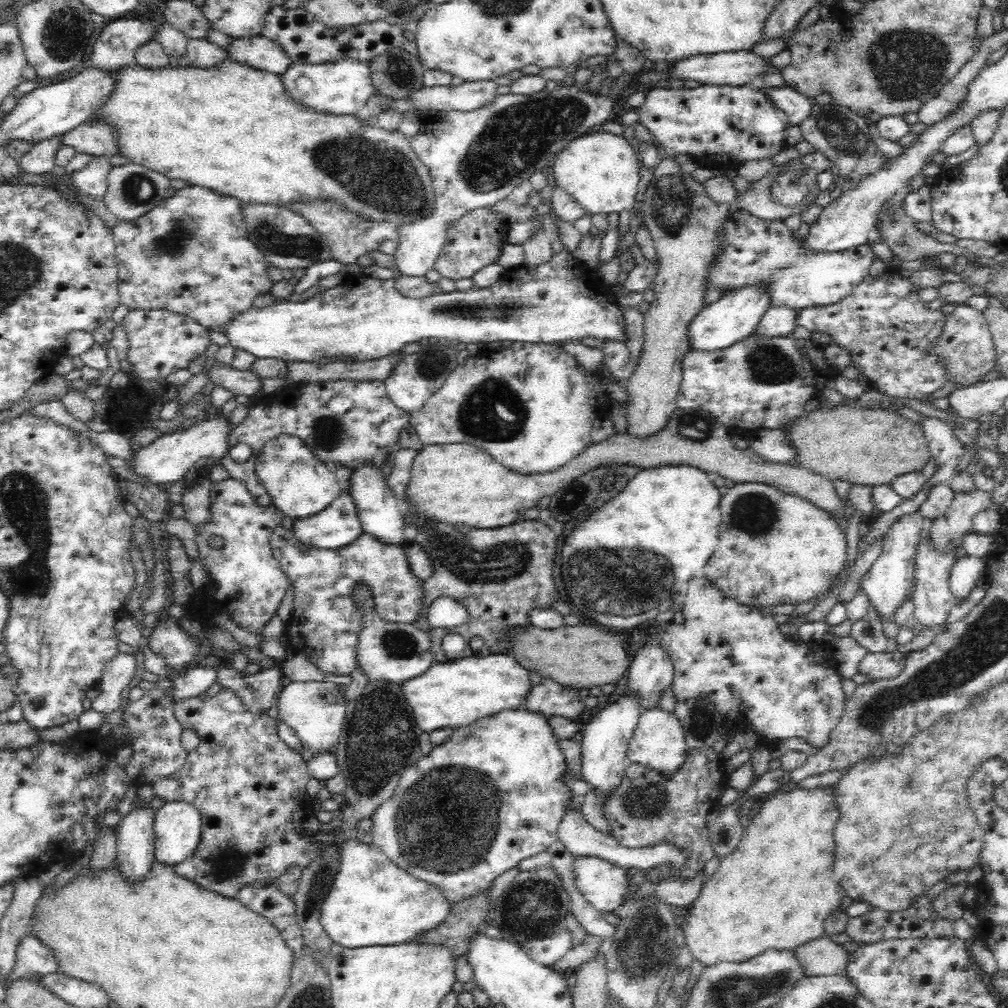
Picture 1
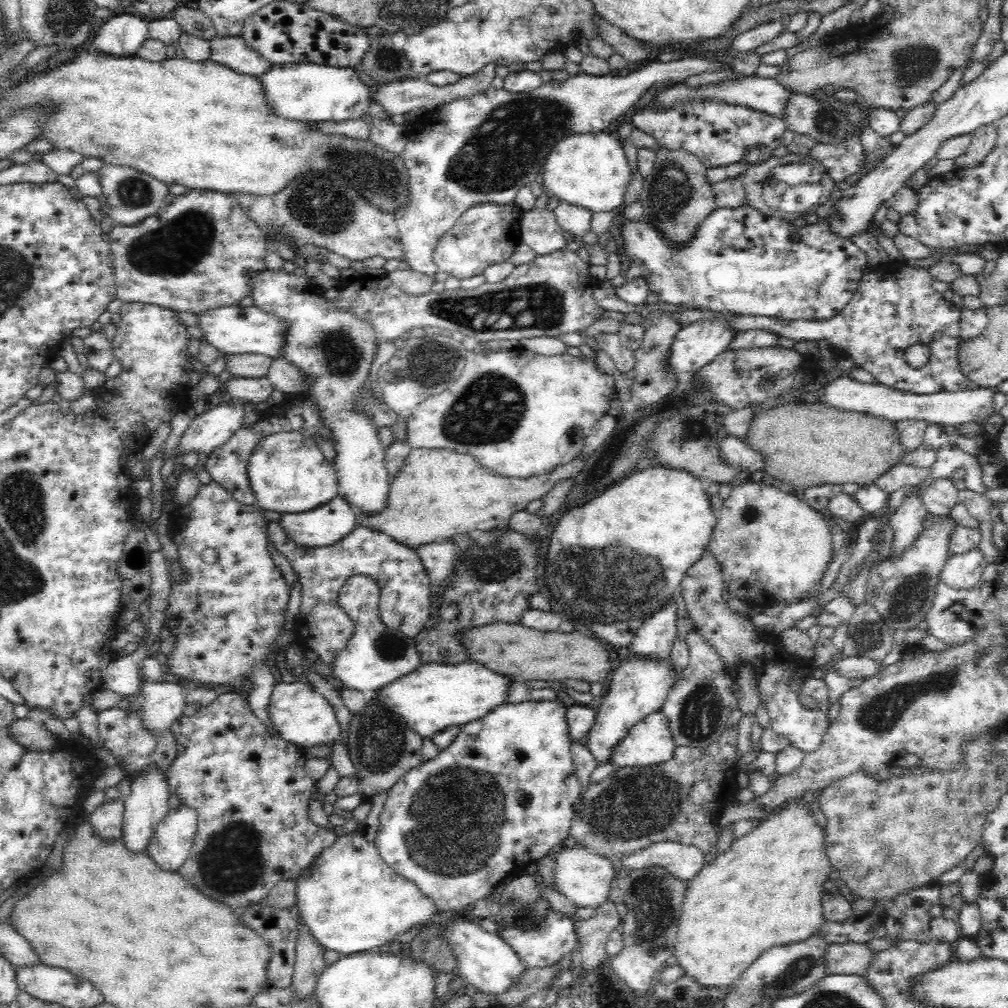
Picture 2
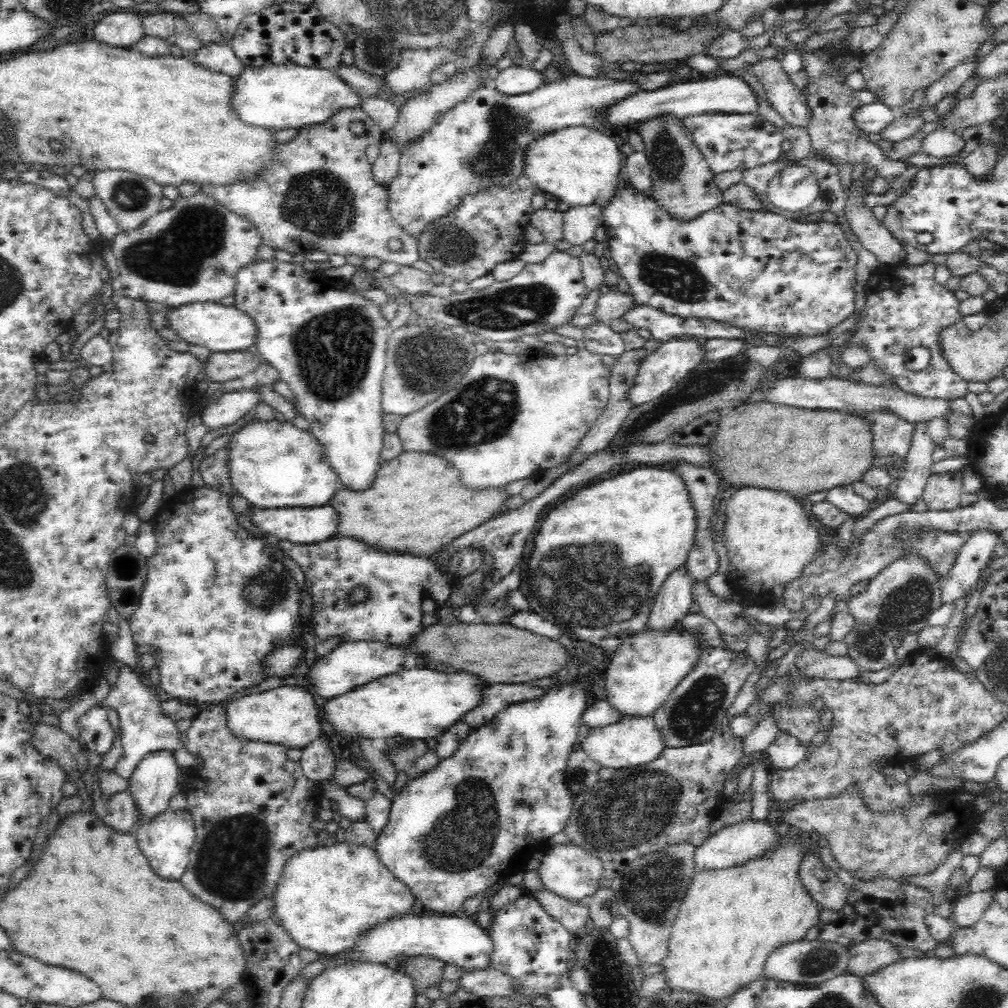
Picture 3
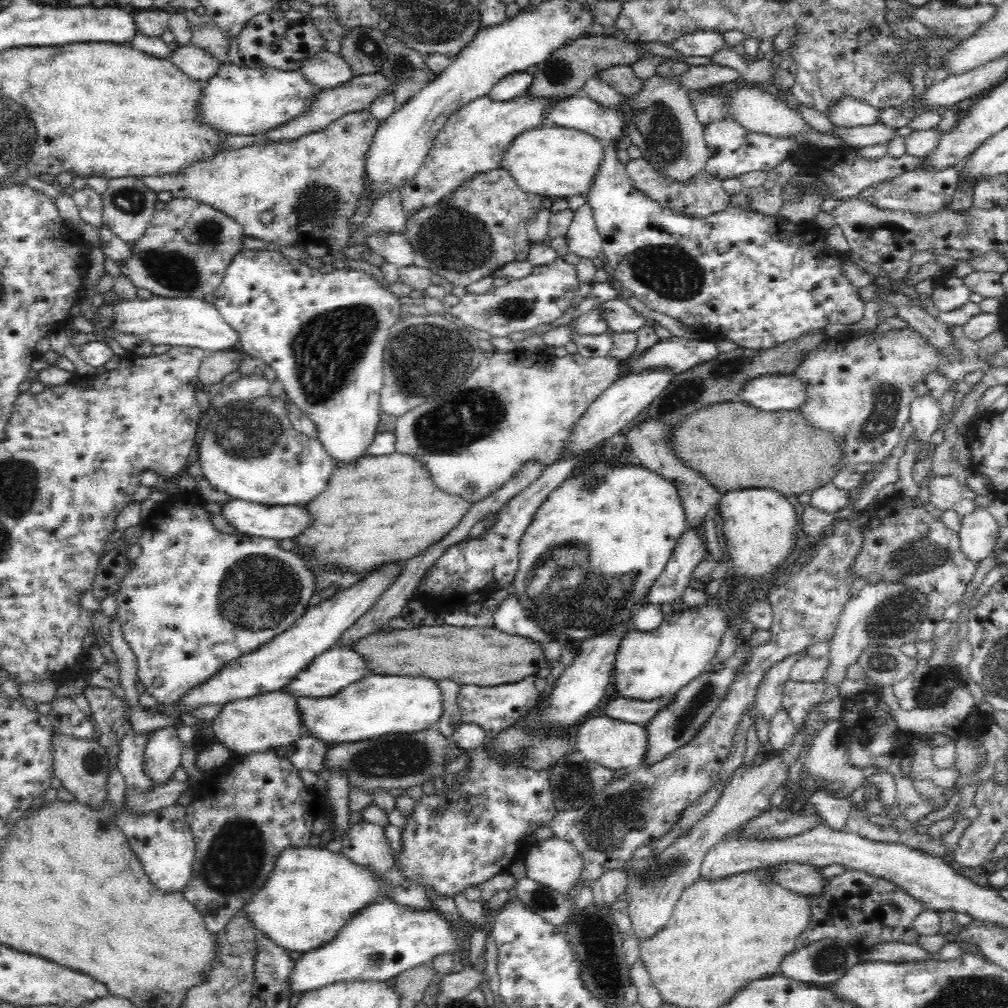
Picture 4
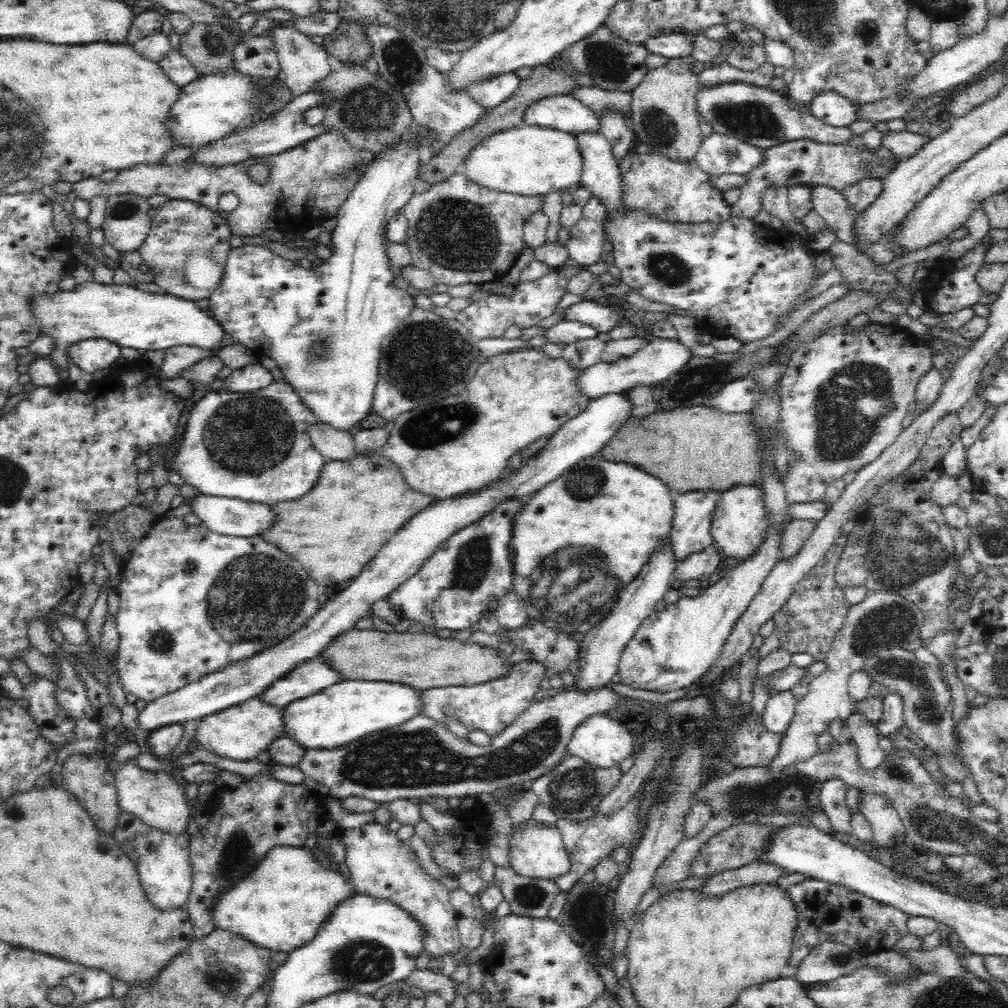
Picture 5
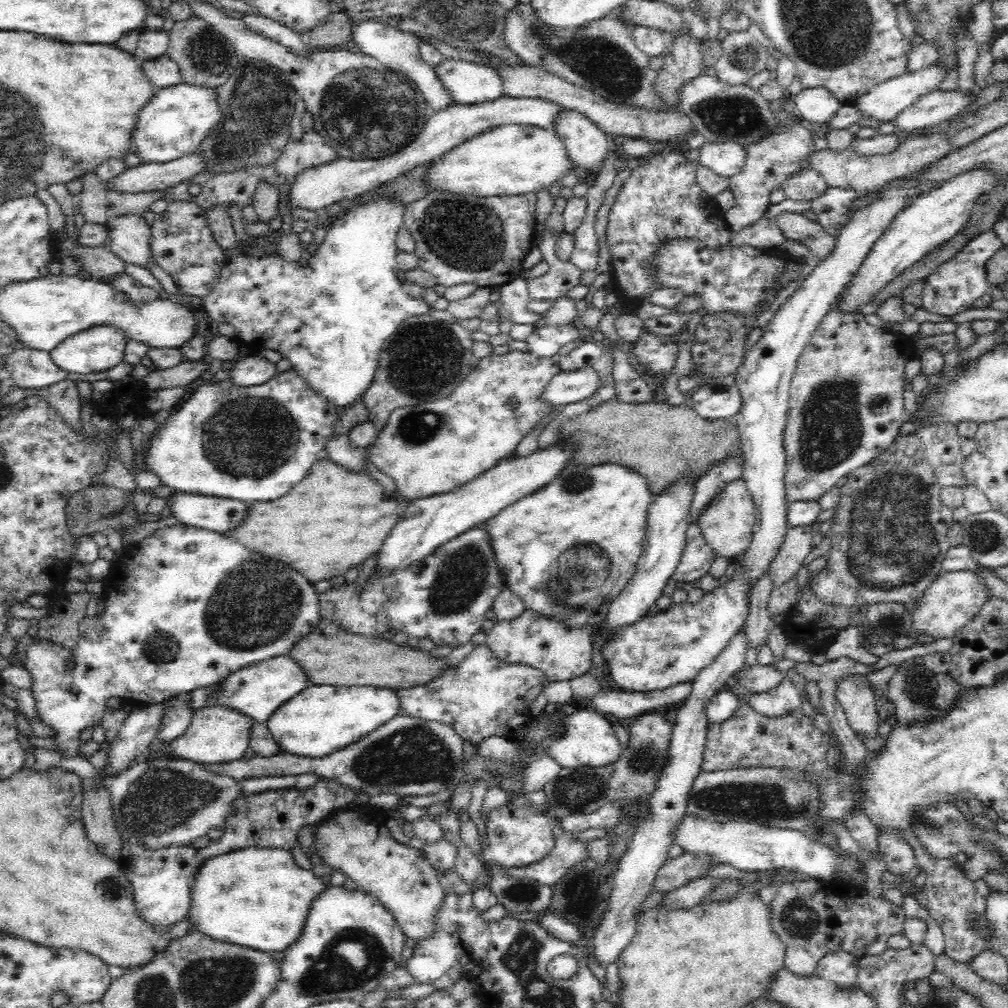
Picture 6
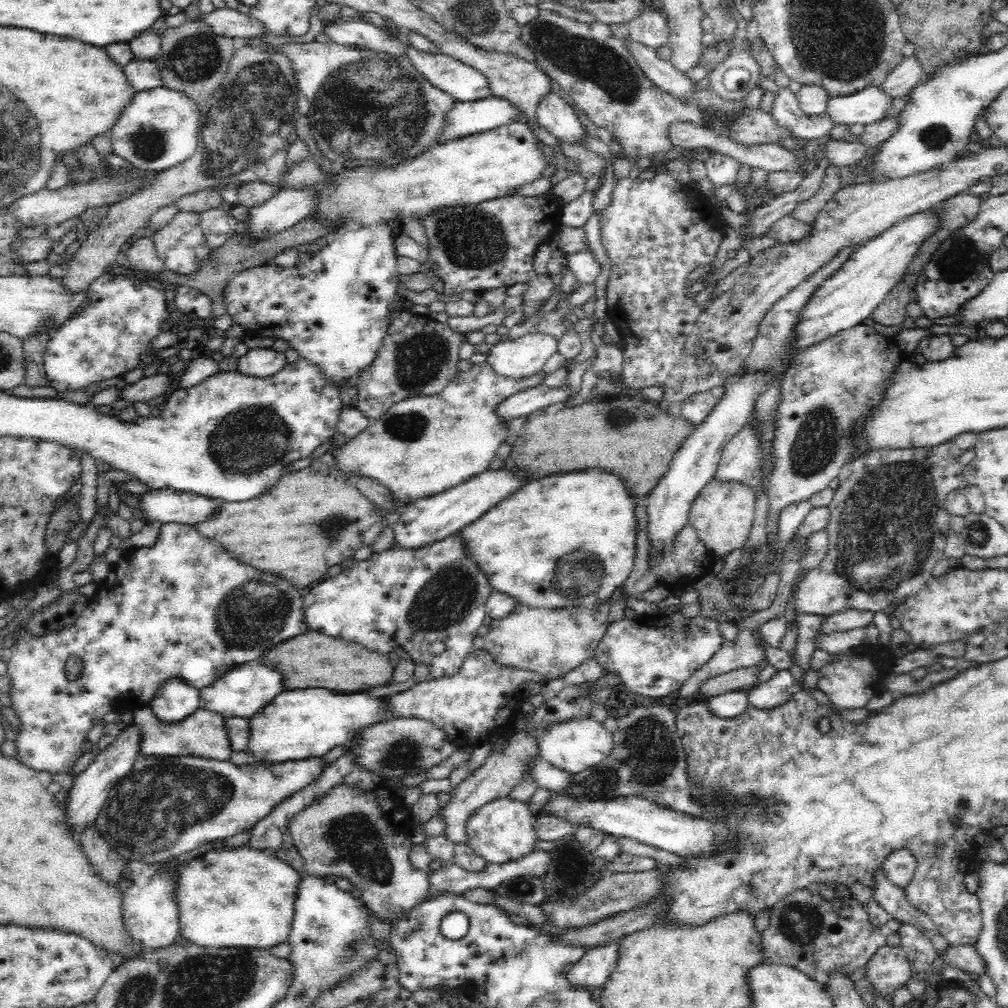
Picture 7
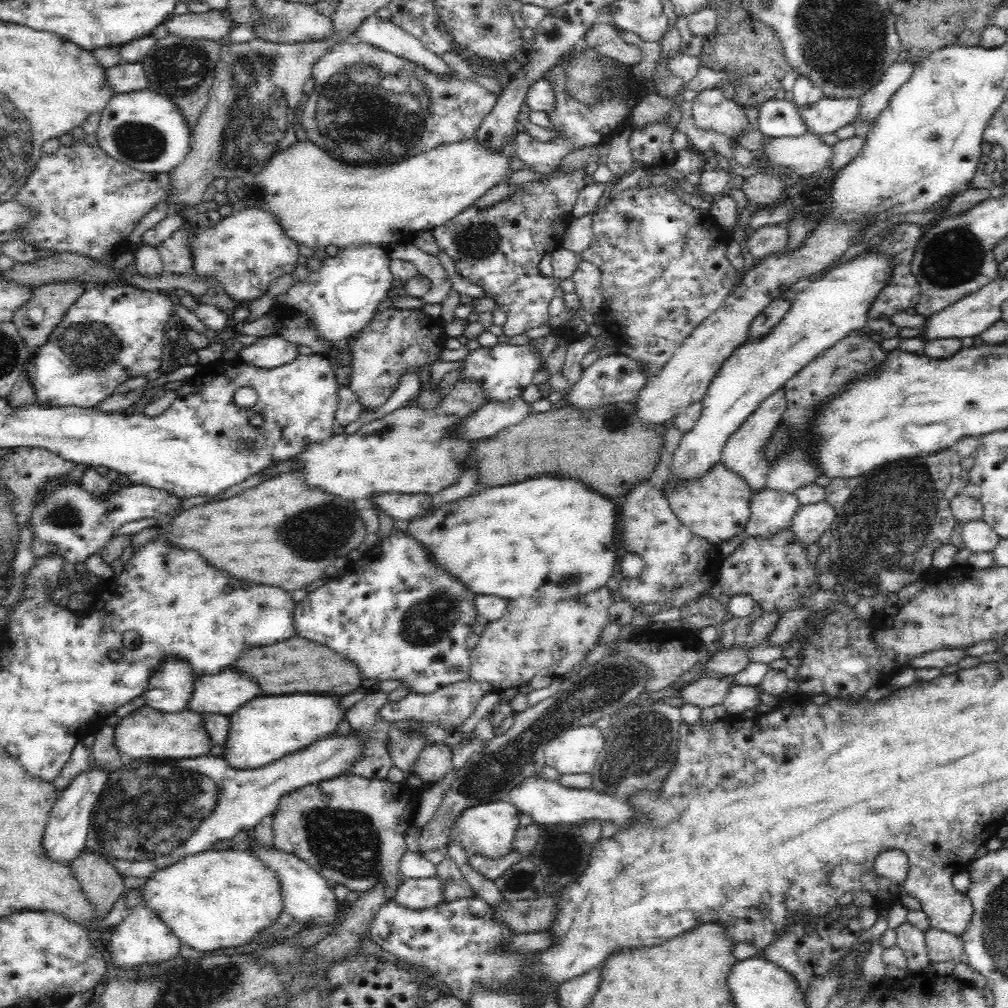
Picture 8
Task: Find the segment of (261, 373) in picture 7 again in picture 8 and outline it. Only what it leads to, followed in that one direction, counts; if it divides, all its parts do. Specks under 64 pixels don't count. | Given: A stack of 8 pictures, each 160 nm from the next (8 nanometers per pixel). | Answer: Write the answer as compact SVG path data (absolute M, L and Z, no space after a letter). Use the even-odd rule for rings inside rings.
M279 333L260 337L238 352L242 363L266 369L293 362L298 355L298 345Z

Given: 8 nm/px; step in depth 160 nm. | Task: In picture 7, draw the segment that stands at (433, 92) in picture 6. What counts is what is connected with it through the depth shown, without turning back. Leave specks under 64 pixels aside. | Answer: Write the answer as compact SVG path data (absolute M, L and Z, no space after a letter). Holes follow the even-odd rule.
M340 18L336 22L324 21L322 34L339 45L374 50L387 56L398 55L401 61L405 60L402 42L379 30L368 20Z

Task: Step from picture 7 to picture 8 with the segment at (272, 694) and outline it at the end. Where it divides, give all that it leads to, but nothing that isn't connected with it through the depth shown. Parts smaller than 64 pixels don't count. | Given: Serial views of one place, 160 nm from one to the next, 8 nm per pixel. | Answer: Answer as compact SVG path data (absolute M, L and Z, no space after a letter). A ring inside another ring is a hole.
M232 669L195 677L194 682L186 708L199 714L228 716L252 698L262 695L259 683L255 679Z

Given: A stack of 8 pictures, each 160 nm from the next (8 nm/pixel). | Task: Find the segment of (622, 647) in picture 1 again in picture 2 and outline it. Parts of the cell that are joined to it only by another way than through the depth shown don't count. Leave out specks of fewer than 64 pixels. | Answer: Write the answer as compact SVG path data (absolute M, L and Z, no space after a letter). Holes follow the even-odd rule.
M492 622L464 630L461 643L467 648L468 660L483 663L496 674L508 674L516 682L546 680L549 683L562 678L586 682L603 682L612 666L600 642L590 640L578 632L538 632L521 623Z

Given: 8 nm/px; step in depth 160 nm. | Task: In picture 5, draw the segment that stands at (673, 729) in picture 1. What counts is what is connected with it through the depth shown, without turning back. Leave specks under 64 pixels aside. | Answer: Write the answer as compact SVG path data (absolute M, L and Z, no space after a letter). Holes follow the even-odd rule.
M604 713L594 714L584 718L584 721L580 722L576 730L572 732L566 754L582 758L592 767L610 770L612 767L619 767L622 760L633 754L632 742L630 732L620 721L616 721Z

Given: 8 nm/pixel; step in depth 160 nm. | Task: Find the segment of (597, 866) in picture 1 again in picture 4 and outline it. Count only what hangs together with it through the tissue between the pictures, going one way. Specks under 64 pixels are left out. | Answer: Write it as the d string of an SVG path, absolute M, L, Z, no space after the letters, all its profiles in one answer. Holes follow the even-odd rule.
M555 835L536 840L520 860L525 865L525 877L563 895L577 885L583 873L583 859L575 847Z

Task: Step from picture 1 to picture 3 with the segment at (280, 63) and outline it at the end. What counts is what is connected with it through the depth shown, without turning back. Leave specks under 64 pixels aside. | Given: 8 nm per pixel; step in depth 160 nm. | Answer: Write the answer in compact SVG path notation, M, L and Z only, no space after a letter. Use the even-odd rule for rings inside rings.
M229 43L203 45L194 52L185 52L184 58L190 59L200 66L207 67L208 70L232 77L238 76L245 67L244 63L234 55Z

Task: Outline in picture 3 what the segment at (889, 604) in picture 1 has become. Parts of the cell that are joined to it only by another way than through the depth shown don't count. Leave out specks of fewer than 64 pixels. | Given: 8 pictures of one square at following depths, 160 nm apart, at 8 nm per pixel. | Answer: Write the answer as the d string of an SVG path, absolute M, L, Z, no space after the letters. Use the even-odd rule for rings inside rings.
M928 420L914 423L911 449L908 449L904 457L904 470L900 474L894 497L910 506L923 496L926 483L933 473L931 471L931 466L934 464L932 454L939 447L938 443L928 436L926 431Z

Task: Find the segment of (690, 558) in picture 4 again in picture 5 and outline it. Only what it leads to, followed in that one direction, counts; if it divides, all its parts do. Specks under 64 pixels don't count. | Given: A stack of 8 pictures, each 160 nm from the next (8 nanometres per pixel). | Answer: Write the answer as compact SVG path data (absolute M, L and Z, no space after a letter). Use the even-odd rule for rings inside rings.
M692 490L674 496L675 514L669 539L678 563L692 552L713 544L710 518L720 499L717 490Z

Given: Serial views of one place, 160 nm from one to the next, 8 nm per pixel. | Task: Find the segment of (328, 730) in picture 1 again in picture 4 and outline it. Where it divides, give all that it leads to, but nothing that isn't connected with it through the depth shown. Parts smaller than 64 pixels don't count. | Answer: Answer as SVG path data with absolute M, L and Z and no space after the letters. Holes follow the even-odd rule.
M287 691L269 692L225 704L212 720L212 733L216 735L216 743L239 755L287 746L298 740L303 731L306 731L306 727L303 726L298 703Z

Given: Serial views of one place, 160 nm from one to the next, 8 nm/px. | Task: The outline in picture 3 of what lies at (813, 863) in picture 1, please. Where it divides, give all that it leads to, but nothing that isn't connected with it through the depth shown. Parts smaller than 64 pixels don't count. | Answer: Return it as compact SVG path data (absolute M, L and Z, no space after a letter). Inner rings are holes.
M786 840L780 848L774 848L752 862L724 870L697 872L670 930L668 954L659 962L668 988L727 1000L746 984L761 979L766 959L773 950L802 940L812 926L818 925L822 909L799 882L799 866L805 856L802 840Z

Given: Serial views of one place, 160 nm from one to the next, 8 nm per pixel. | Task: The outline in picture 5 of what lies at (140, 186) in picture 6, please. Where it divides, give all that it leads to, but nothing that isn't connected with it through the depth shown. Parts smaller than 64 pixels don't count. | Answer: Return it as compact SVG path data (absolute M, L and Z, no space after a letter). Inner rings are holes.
M310 90L299 97L294 97L283 109L278 109L277 113L273 114L267 121L256 123L248 128L239 129L236 133L232 132L224 138L206 143L203 147L191 152L191 155L183 160L183 162L200 163L204 167L222 167L242 162L250 157L280 154L325 131L322 122L314 126L310 126L304 122L304 112L308 108L320 106L324 102L326 102L324 95Z

